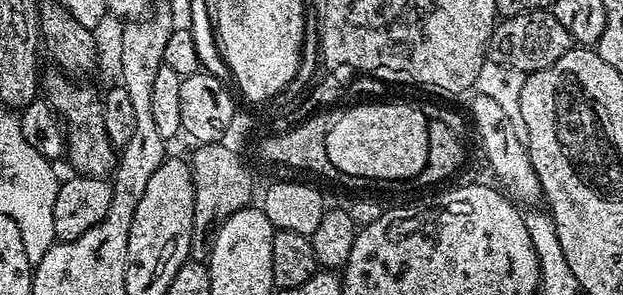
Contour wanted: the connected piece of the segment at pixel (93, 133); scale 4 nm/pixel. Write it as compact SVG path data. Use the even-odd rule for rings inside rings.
M62 73L55 75L44 74L41 79L41 91L52 109L59 114L63 120L63 125L67 133L67 153L66 162L71 162L75 166L74 170L80 175L97 175L107 177L115 170L117 162L117 149L109 141L109 133L105 133L105 121L101 118L101 109L103 101L100 92L94 91L91 87L79 87L78 82L72 81L68 76Z

